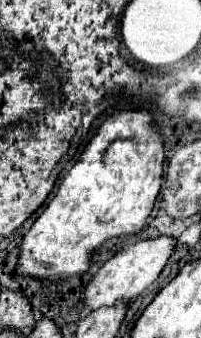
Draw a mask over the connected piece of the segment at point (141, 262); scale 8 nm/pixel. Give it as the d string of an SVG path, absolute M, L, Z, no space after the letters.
M158 236L152 240L124 246L116 256L106 260L102 264L102 268L94 274L94 278L90 278L88 284L82 288L82 304L88 310L116 306L118 300L128 304L130 300L140 296L158 278L166 260L170 258L174 246L176 246L176 238L170 238L170 236Z

